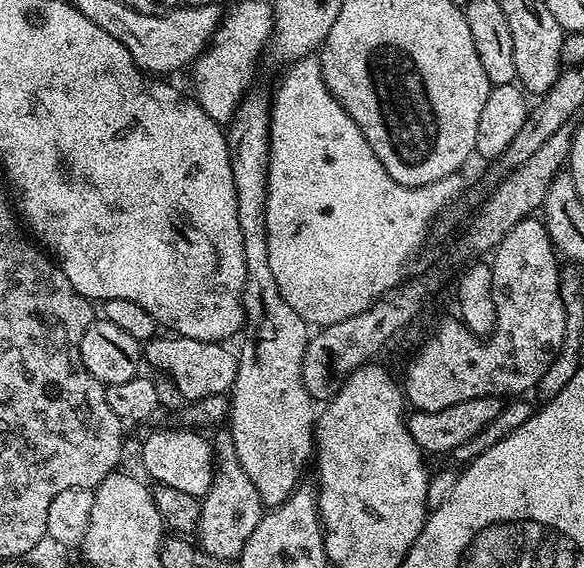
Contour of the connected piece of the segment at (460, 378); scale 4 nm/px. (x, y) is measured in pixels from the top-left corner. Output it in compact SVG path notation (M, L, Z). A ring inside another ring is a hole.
M531 215L516 223L503 237L503 241L492 253L492 299L496 303L496 323L494 332L483 339L466 326L461 319L442 321L438 330L430 337L430 342L419 351L410 365L404 380L404 396L419 413L444 411L444 407L456 407L464 399L477 397L505 398L513 389L537 386L552 361L556 359L564 342L565 313L561 302L559 285L560 257L550 242L546 222Z

